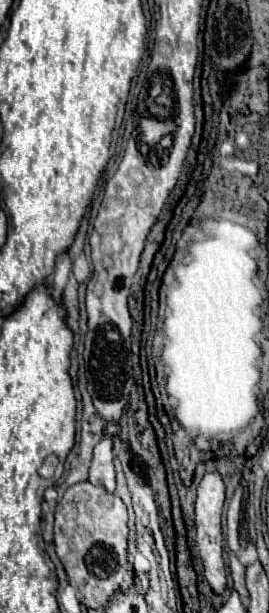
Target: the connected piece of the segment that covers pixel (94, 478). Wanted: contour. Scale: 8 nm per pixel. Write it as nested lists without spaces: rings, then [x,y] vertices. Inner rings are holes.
[[[104,439],[94,449],[94,459],[92,459],[88,481],[92,485],[104,485],[108,493],[114,491],[116,479],[114,479],[114,465],[112,465],[112,441]]]

